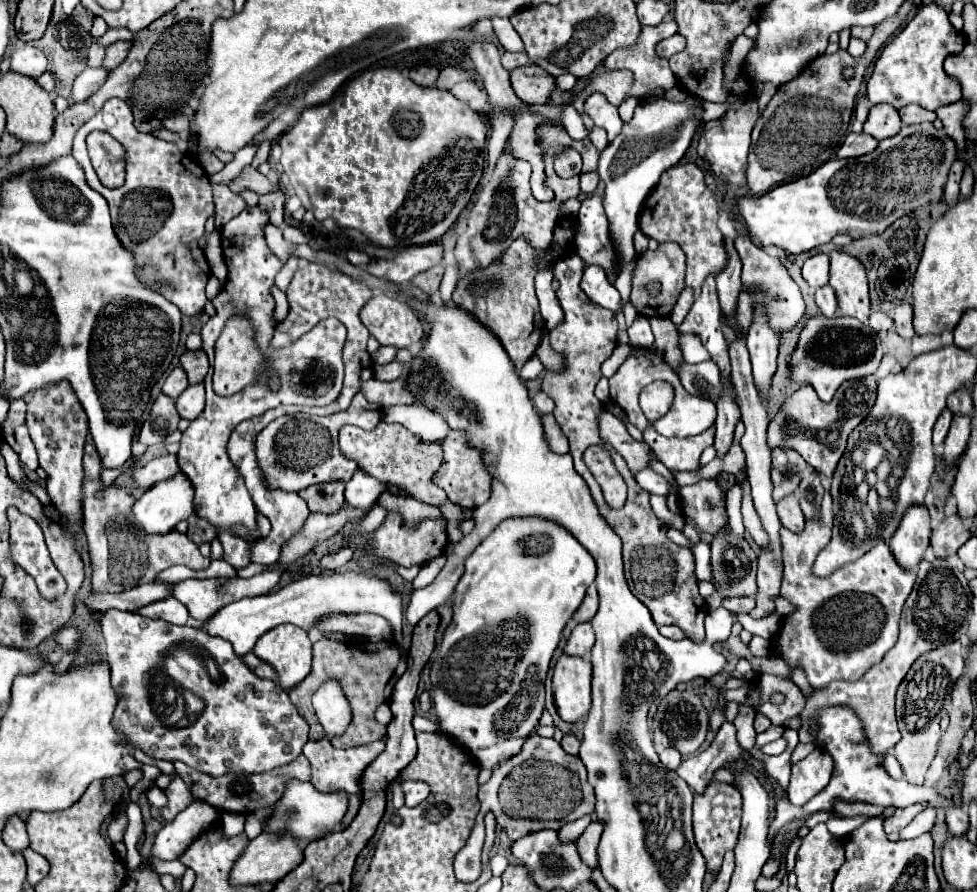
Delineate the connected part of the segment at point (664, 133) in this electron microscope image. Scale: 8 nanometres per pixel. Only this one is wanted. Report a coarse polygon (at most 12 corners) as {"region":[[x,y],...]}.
{"region":[[701,100],[641,102],[597,172],[621,268],[639,212],[683,158]]}

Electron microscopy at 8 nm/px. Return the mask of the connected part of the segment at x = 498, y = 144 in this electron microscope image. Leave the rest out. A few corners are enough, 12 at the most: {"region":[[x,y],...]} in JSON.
{"region":[[503,112],[493,118],[487,144],[489,166],[495,166],[503,152],[513,118]]}

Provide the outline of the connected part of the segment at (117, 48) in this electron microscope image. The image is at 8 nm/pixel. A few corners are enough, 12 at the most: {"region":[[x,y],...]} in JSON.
{"region":[[115,42],[105,50],[101,68],[117,68],[129,54],[131,42]]}

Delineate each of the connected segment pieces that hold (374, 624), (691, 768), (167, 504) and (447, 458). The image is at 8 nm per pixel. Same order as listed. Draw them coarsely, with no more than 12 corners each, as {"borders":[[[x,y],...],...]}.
{"borders":[[[335,614],[315,626],[319,632],[351,636],[393,636],[377,614]],[[723,722],[711,746],[683,760],[677,774],[703,794],[715,770],[731,766],[745,750],[735,726]],[[181,472],[151,486],[133,506],[147,534],[167,534],[193,512]],[[451,430],[433,476],[447,498],[477,508],[491,474],[467,432]]]}

